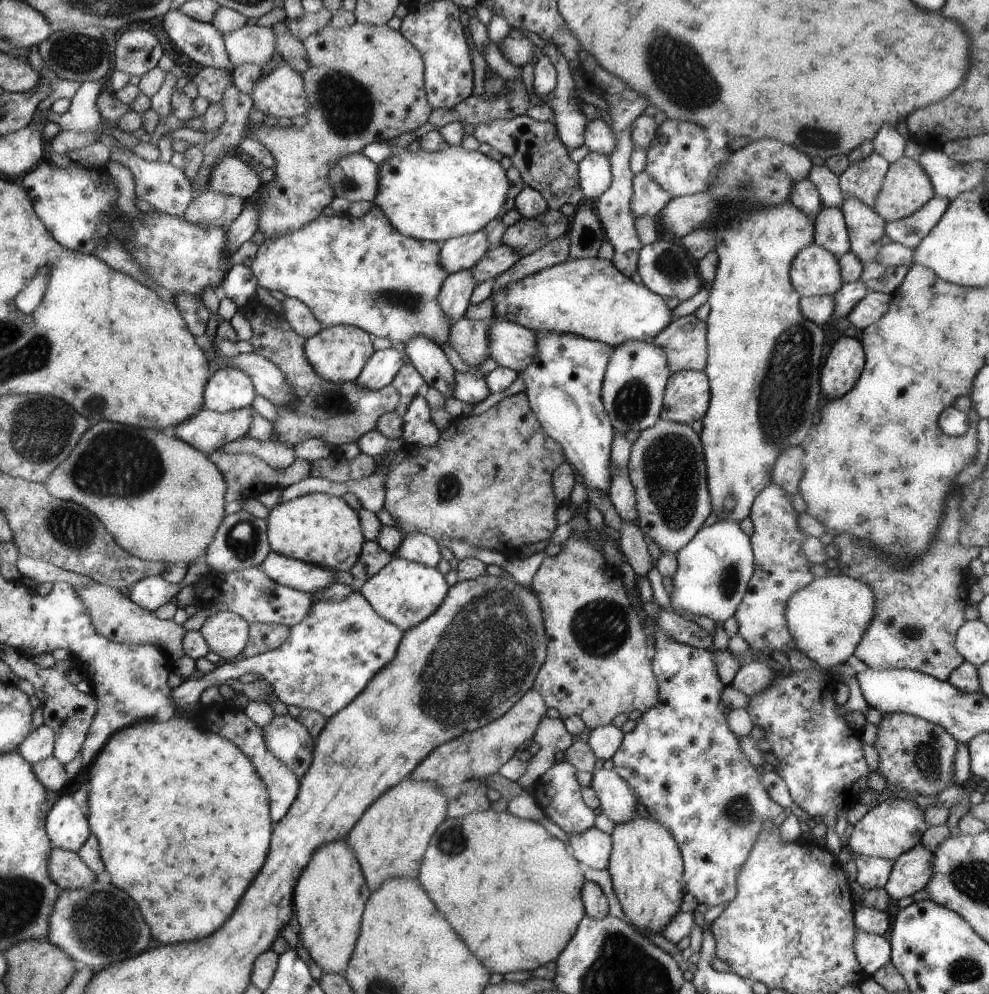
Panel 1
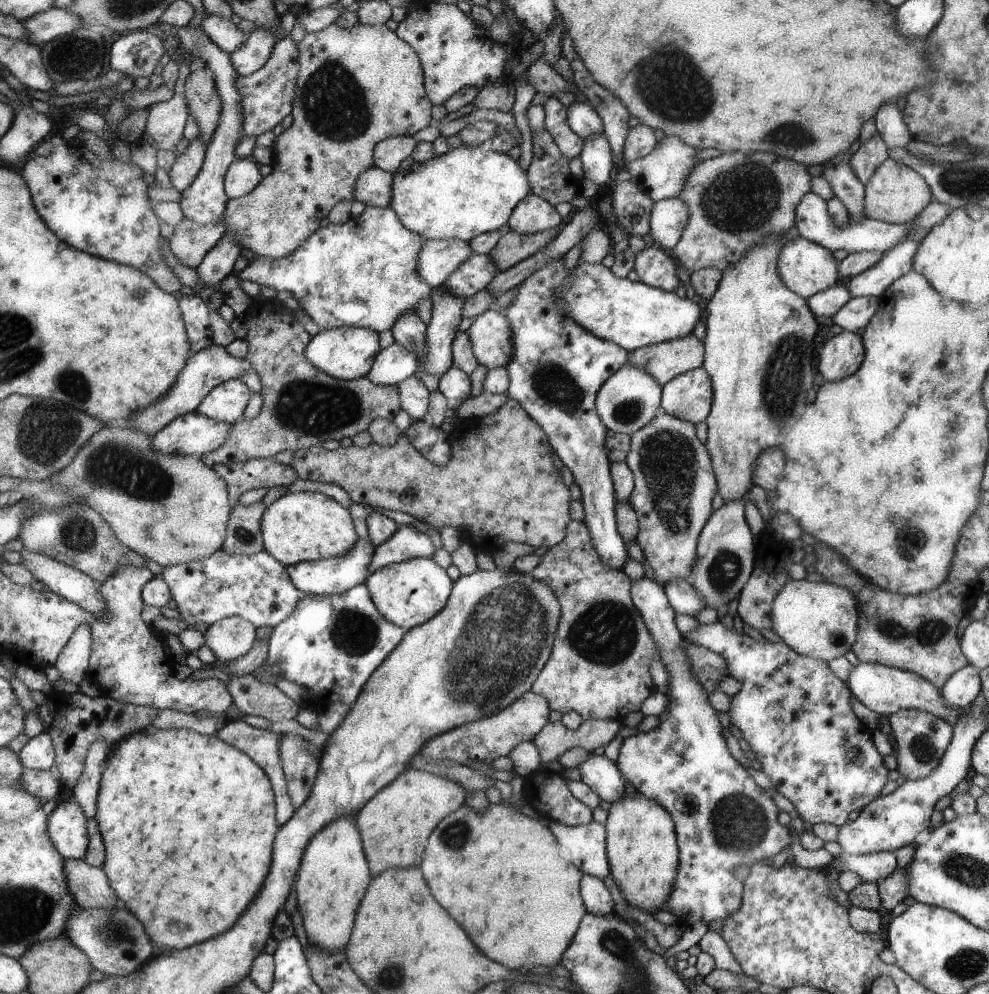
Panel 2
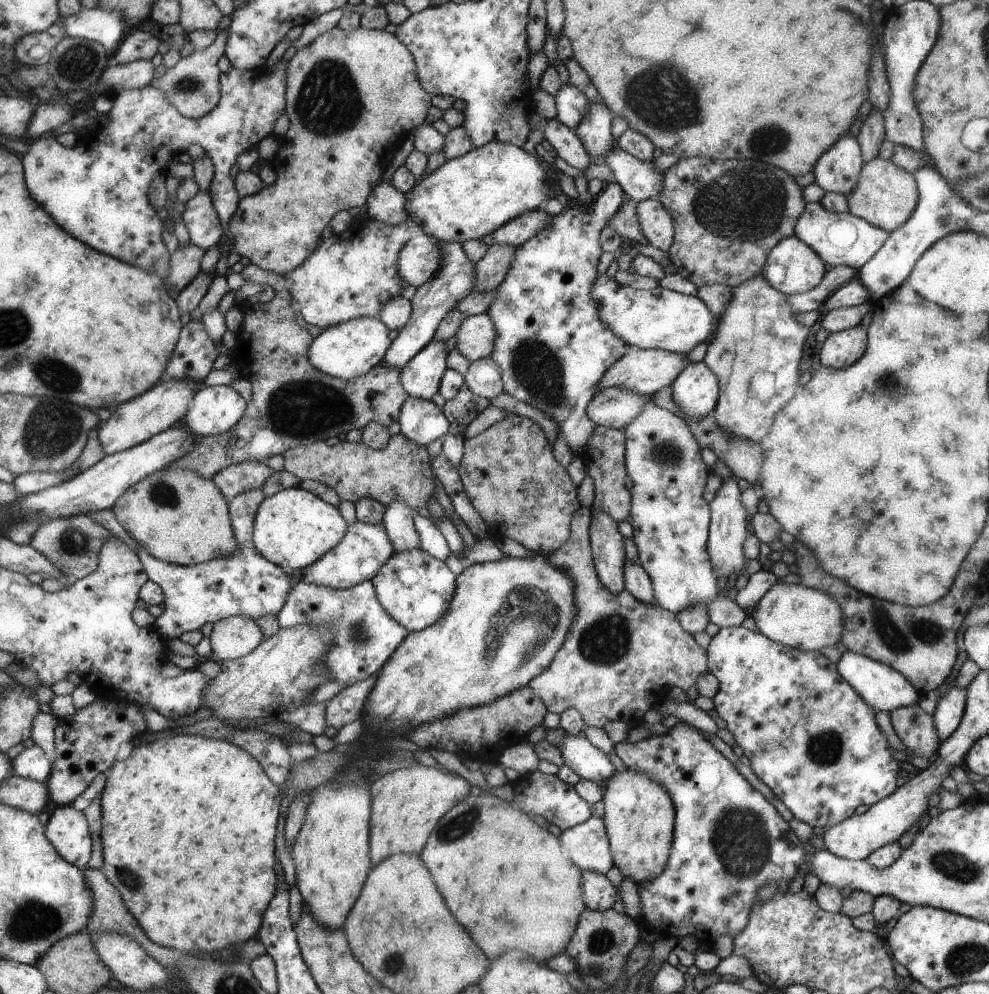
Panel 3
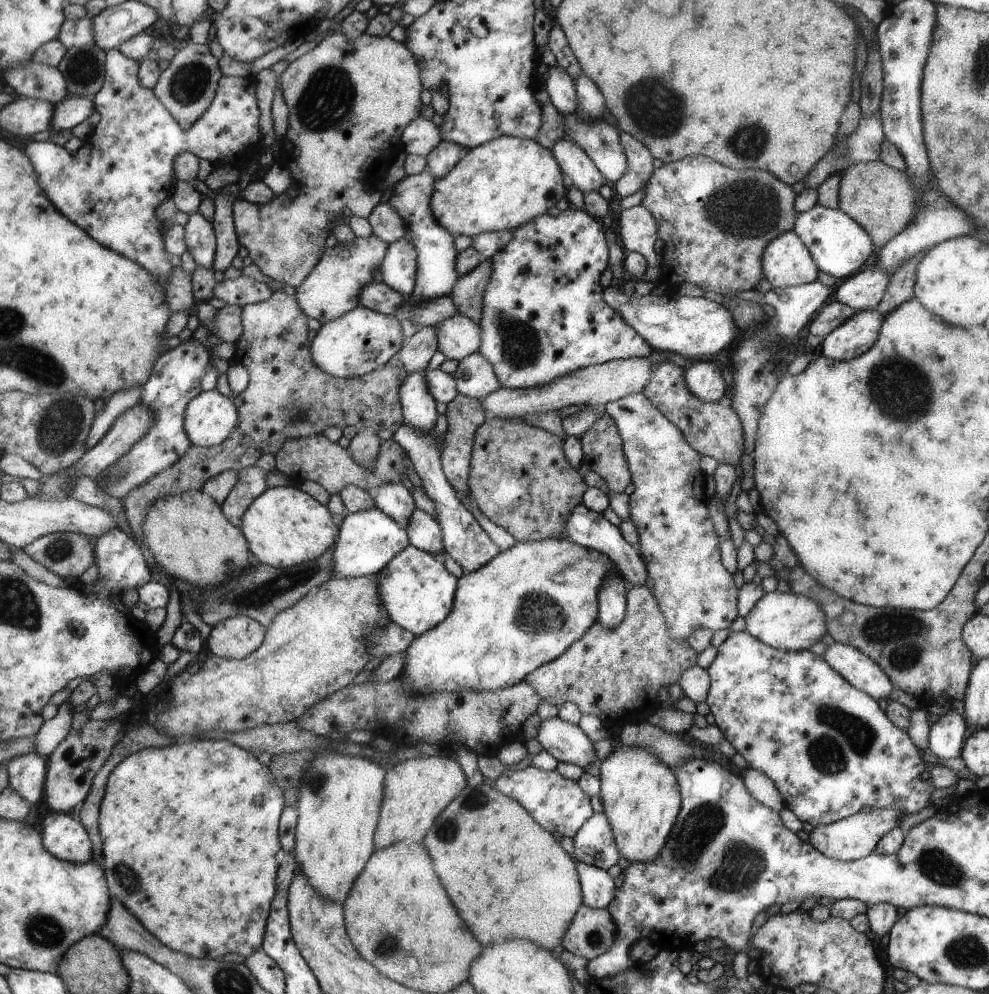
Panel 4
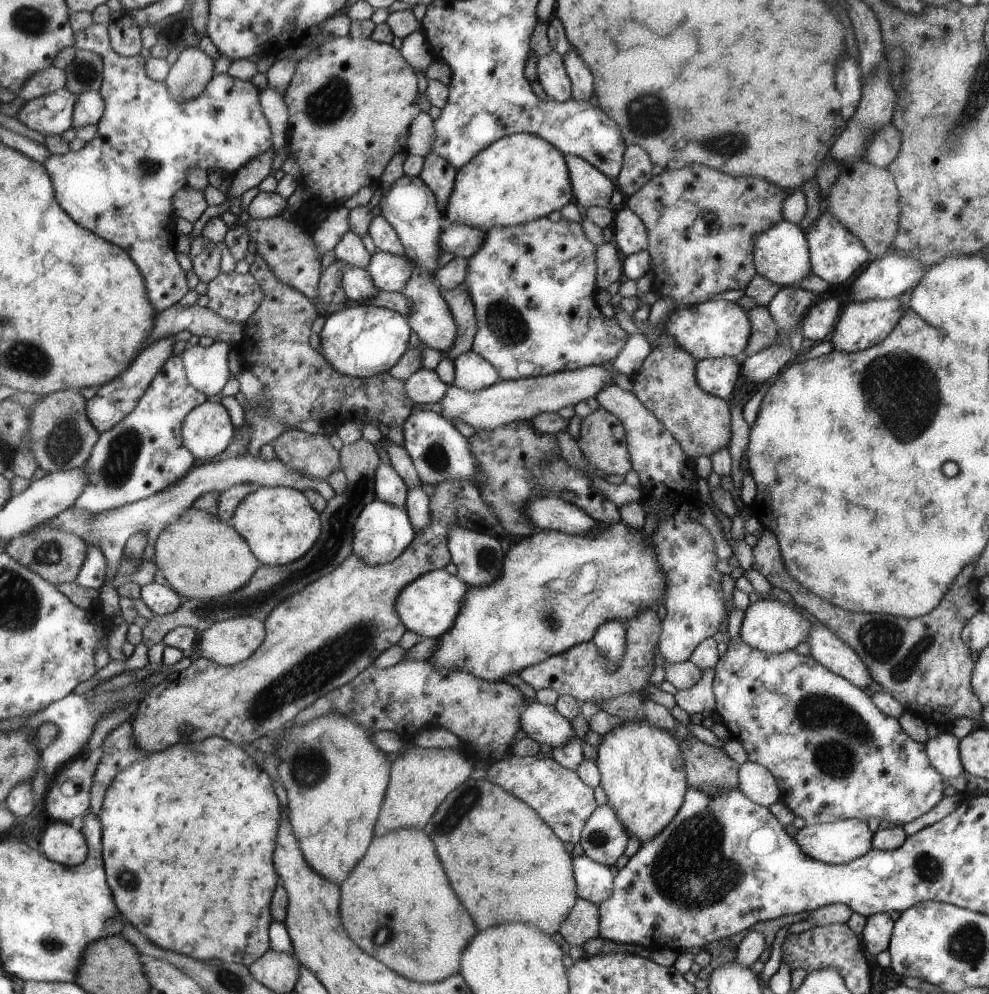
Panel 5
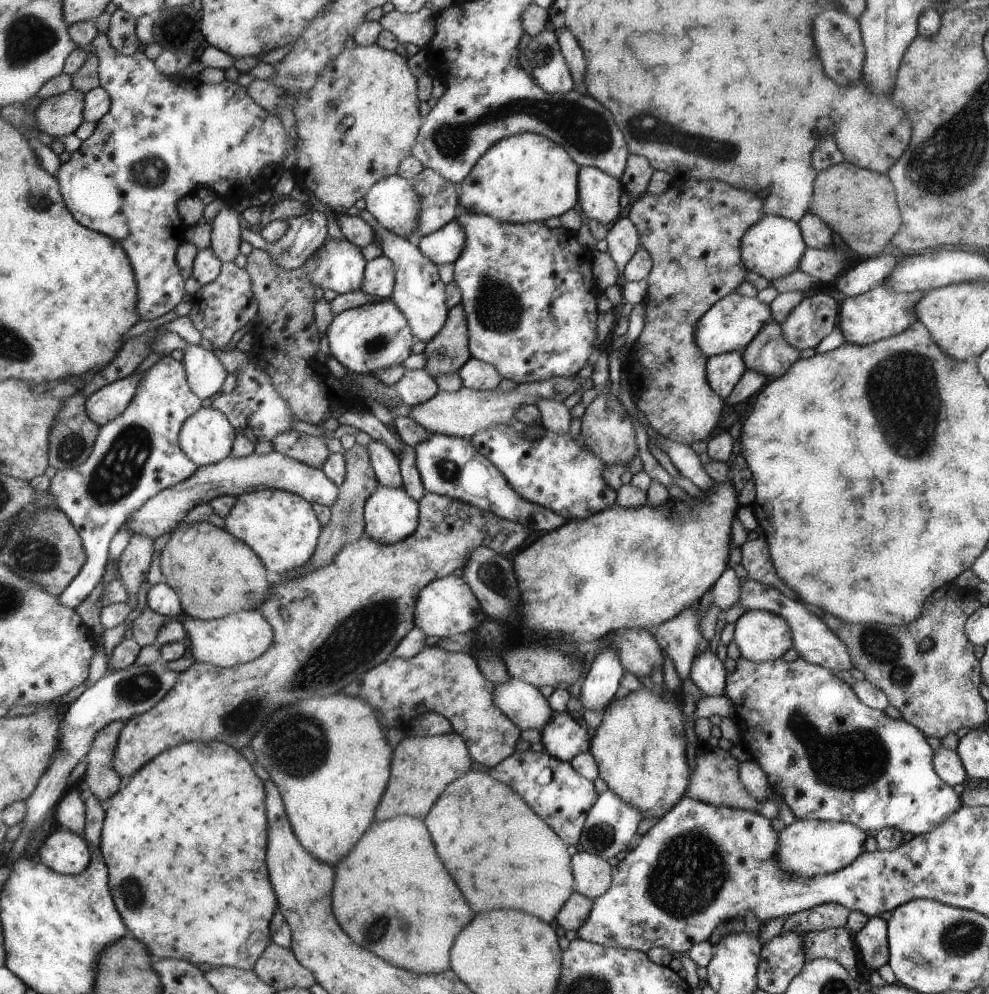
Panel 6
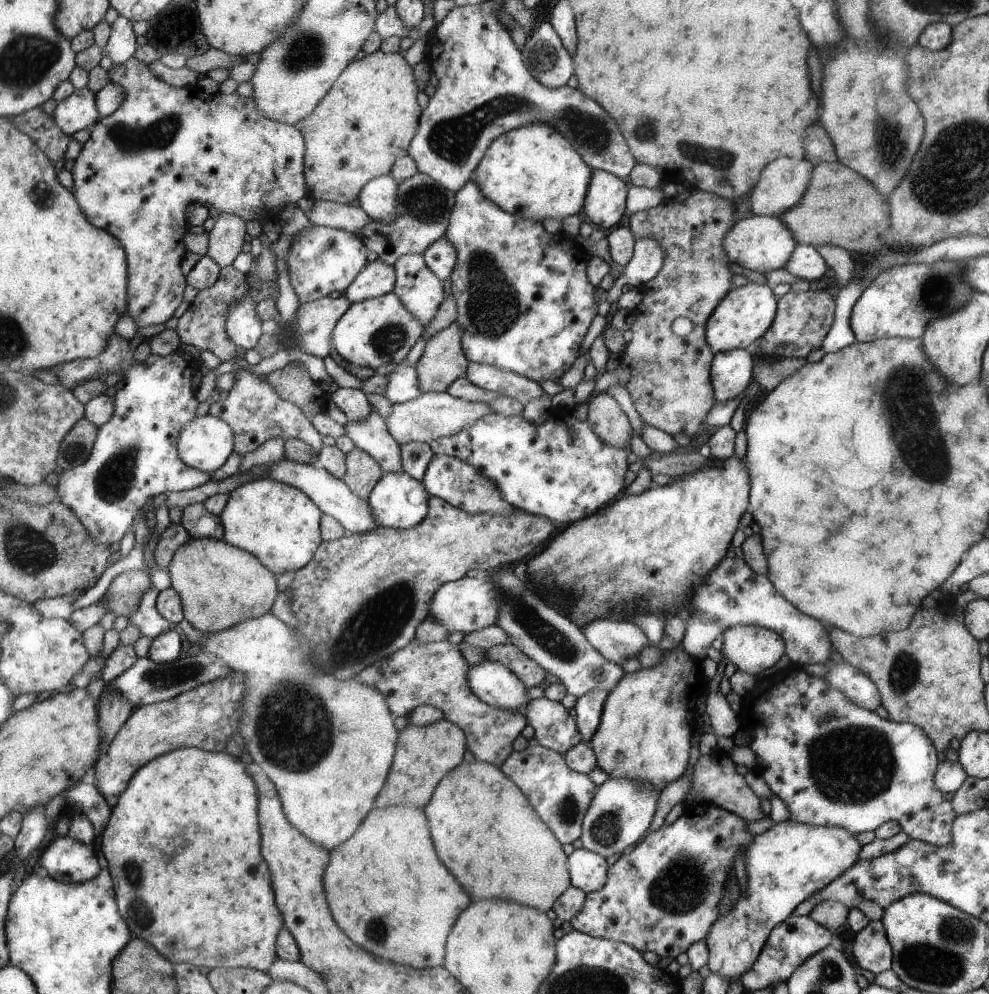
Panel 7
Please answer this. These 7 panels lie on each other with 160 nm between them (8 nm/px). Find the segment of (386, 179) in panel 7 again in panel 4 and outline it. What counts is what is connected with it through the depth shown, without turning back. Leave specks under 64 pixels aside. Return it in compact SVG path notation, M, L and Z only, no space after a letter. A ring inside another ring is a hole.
M424 169L415 175L404 176L391 188L391 196L387 200L389 208L395 210L395 214L403 222L403 238L411 242L415 248L415 272L414 290L410 293L409 302L417 304L421 300L431 300L439 296L449 295L451 288L458 276L455 274L455 260L458 257L453 244L454 237L450 236L431 213L431 196L434 194L434 180L431 173Z

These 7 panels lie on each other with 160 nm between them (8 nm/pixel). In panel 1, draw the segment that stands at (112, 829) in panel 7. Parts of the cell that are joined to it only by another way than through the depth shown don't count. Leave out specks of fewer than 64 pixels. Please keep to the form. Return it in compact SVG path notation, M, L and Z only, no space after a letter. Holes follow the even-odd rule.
M173 716L165 722L156 718L145 719L123 730L118 730L97 755L88 770L90 785L88 796L88 819L92 832L100 840L102 859L106 870L113 876L113 884L119 884L125 892L129 892L137 904L143 908L145 920L151 924L154 938L161 944L179 944L179 942L195 942L201 940L223 926L229 916L239 906L239 900L257 878L261 868L265 866L274 834L275 822L271 816L270 792L267 783L255 768L250 756L243 752L239 745L219 733L203 730L195 717Z

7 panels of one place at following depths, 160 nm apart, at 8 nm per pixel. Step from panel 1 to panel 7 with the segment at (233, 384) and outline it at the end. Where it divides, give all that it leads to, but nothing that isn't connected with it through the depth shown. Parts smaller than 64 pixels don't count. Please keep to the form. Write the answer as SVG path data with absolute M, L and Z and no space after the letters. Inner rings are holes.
M209 412L181 431L178 449L187 464L212 475L233 454L234 438L234 428Z

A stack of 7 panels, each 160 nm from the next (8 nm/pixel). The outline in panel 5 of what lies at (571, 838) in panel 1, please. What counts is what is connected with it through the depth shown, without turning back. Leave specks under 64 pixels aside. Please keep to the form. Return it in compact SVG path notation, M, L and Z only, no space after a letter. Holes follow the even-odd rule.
M605 803L596 806L590 818L586 820L578 843L582 854L589 860L611 867L623 854L627 835L614 809Z

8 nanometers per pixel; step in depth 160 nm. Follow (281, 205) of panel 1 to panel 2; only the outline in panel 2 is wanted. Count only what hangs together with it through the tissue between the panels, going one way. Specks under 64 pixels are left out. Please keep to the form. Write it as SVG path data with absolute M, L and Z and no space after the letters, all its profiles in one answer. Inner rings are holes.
M357 22L351 28L344 29L335 23L331 23L319 31L305 33L297 43L297 47L298 78L296 80L293 110L290 112L292 120L290 126L276 137L276 143L273 147L276 150L276 164L273 166L272 173L267 175L253 192L241 198L229 199L224 214L224 223L227 225L225 235L233 235L242 244L242 248L250 248L256 255L265 255L274 259L283 258L283 256L287 256L291 251L297 249L319 227L319 222L327 216L330 208L335 203L340 200L353 201L355 179L360 172L363 172L363 169L373 165L372 150L376 142L394 136L411 136L414 132L427 126L431 120L432 104L426 97L422 63L411 45L400 38L395 31L388 30L384 24L364 25Z

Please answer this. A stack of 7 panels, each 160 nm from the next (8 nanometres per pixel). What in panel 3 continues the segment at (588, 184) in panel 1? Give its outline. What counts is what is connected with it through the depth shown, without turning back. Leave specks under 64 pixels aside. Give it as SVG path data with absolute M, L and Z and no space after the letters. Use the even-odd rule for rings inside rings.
M603 102L589 103L585 116L582 116L578 125L573 129L582 141L591 164L603 164L615 144L615 139L609 131L613 117Z

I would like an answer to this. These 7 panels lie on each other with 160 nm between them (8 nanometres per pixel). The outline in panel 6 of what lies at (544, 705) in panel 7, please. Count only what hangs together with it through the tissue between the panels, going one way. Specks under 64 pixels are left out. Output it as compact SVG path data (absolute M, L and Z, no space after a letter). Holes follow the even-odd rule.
M567 711L552 712L550 722L540 732L543 750L560 761L569 762L574 756L589 750L589 736Z

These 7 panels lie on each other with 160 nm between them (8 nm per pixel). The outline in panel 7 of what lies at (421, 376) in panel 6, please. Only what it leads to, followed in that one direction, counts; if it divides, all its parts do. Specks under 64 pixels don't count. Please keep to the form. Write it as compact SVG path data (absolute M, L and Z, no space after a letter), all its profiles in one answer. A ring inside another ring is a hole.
M397 367L391 374L386 375L387 386L383 396L390 403L404 403L423 394L418 384L418 373L414 367Z

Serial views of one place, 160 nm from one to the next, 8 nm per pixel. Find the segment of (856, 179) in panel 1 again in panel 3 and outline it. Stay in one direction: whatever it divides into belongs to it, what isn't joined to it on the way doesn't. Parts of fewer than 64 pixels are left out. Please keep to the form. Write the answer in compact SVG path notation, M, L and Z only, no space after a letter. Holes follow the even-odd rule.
M871 109L862 120L856 140L860 146L860 153L864 164L879 156L880 145L885 140L885 120L879 109Z

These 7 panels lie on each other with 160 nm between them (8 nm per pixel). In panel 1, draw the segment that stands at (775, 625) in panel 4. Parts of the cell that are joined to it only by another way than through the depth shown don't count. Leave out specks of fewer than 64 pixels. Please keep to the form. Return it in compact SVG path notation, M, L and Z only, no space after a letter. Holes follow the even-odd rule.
M847 575L814 578L790 596L784 611L785 623L795 643L821 669L830 669L854 654L876 608L876 596L870 585Z

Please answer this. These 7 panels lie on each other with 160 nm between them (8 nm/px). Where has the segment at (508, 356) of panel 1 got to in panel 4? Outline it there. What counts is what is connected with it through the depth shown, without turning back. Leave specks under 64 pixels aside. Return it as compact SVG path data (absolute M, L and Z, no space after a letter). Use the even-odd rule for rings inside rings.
M453 314L441 322L435 322L433 330L437 340L436 350L441 352L445 359L459 361L471 352L477 352L479 348L481 330L478 324L469 320L467 316Z

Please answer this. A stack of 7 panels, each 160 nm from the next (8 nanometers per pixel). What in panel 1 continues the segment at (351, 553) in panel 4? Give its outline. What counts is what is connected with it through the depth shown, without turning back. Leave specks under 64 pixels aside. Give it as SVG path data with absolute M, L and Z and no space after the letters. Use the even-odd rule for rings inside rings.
M273 550L260 564L260 568L269 579L312 596L320 588L334 583L333 574L336 573L319 565L291 559Z

